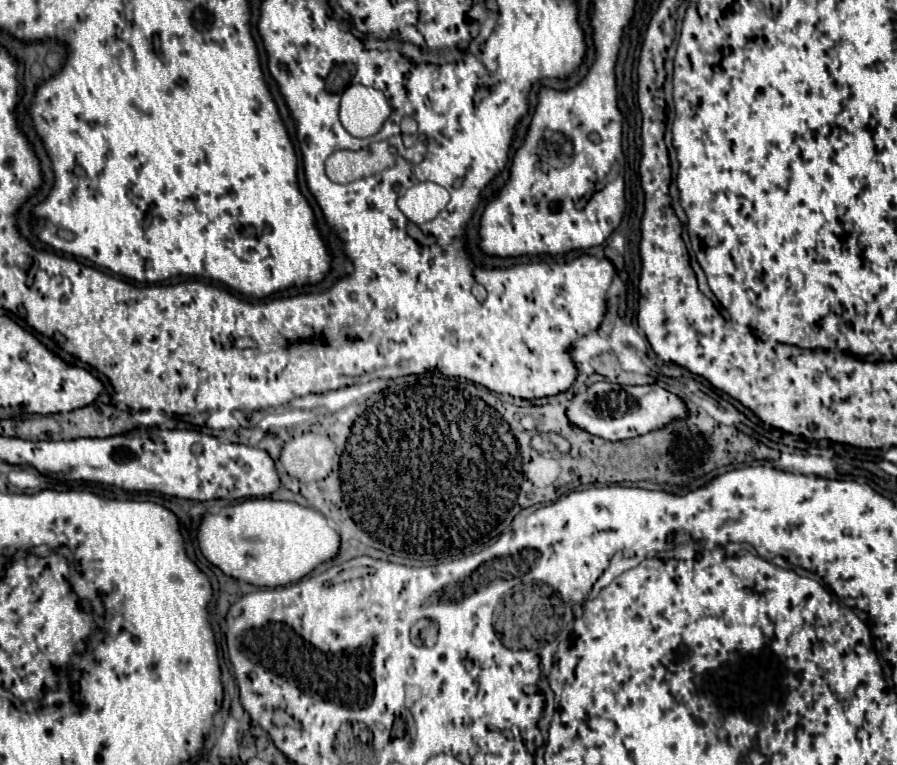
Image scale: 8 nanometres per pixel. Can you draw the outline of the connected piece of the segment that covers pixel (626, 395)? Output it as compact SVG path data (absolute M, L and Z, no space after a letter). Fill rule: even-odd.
M596 382L588 388L582 388L568 406L568 418L576 428L582 428L594 436L602 436L606 440L628 440L642 436L650 430L664 428L668 420L680 420L680 416L688 416L686 402L656 384L620 386L612 382Z

